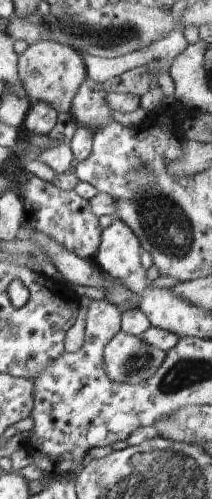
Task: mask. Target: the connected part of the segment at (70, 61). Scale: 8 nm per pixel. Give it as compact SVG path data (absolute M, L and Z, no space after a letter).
M41 41L18 56L18 72L29 101L51 104L57 113L70 111L71 102L86 80L86 67L82 54L58 42Z

